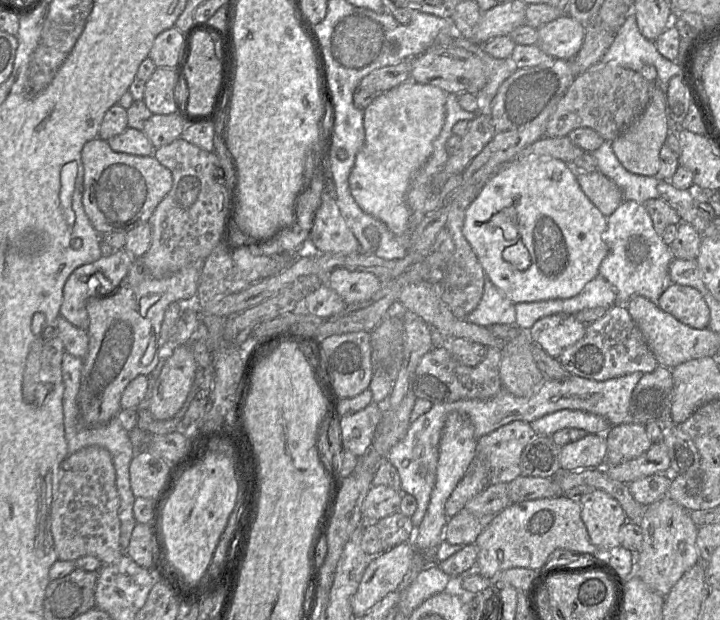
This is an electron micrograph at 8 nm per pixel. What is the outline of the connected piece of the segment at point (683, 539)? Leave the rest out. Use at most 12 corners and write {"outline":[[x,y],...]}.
{"outline":[[667,495],[645,507],[635,574],[666,596],[700,561],[699,528]]}

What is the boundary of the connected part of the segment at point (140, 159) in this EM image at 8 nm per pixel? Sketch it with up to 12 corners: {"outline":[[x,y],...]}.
{"outline":[[85,143],[82,204],[99,234],[148,222],[173,185],[153,155]]}

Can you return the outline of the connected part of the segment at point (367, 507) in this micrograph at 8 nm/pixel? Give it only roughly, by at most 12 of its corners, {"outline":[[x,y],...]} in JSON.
{"outline":[[372,486],[361,507],[364,521],[397,511],[403,494]]}

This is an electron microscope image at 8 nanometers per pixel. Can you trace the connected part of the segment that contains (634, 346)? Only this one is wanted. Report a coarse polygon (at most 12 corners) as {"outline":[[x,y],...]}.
{"outline":[[626,306],[557,359],[596,381],[659,365]]}

